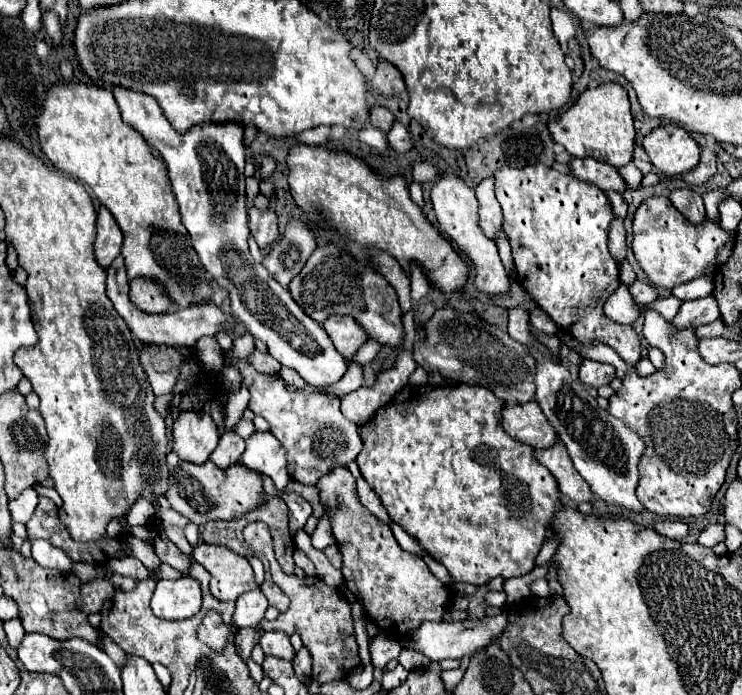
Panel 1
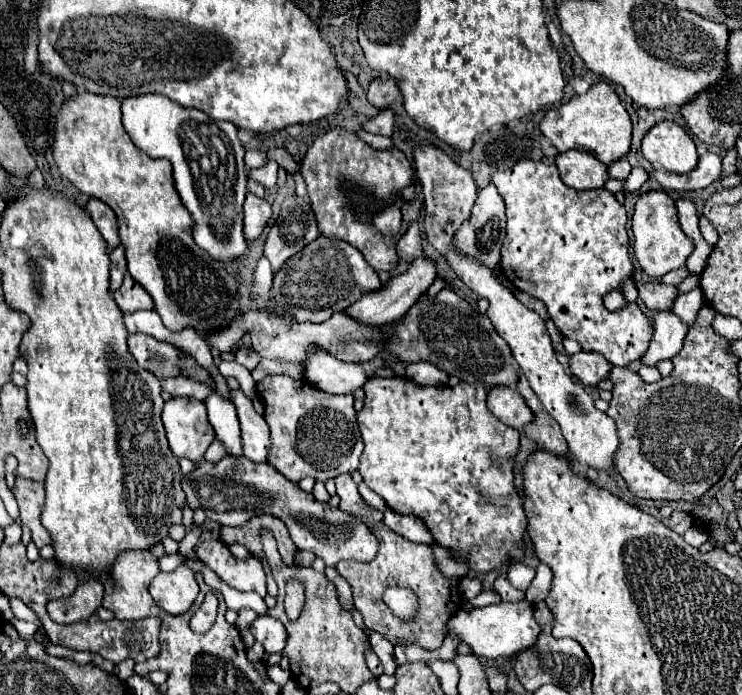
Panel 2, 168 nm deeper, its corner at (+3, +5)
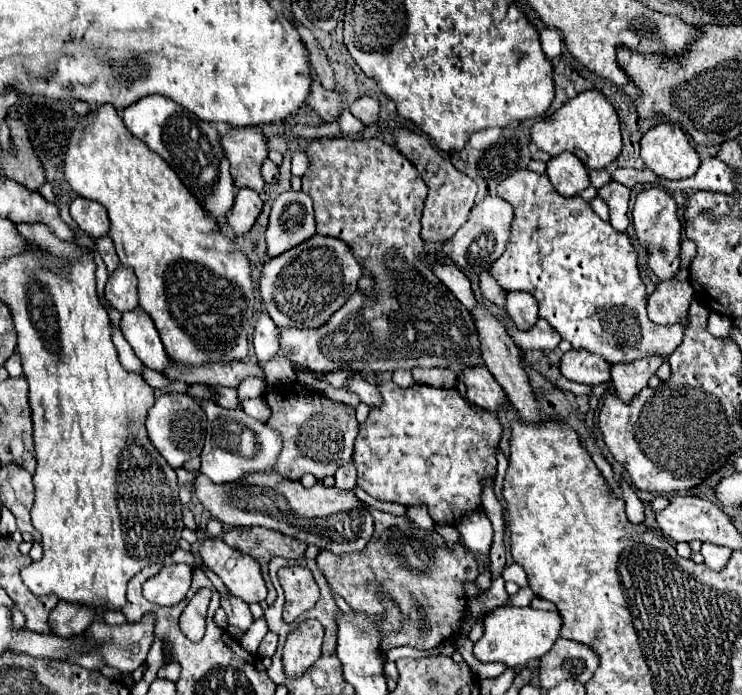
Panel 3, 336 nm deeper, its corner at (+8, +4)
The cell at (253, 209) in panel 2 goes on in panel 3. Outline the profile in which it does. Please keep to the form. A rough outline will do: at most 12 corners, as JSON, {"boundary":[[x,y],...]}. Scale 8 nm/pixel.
{"boundary":[[251,188],[235,196],[229,228],[243,236],[261,214],[263,200]]}

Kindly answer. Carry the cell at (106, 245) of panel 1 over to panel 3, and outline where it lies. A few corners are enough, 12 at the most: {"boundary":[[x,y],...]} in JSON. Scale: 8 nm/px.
{"boundary":[[87,198],[71,202],[71,216],[95,240],[109,234],[107,210]]}

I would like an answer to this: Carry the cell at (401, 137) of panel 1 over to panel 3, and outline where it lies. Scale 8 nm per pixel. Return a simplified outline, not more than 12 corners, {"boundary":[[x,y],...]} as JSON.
{"boundary":[[349,110],[339,116],[341,134],[357,136],[365,124]]}

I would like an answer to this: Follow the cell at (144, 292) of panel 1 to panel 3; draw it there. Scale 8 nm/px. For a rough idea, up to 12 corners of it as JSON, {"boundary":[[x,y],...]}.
{"boundary":[[121,266],[111,274],[105,296],[115,310],[139,306],[137,278]]}

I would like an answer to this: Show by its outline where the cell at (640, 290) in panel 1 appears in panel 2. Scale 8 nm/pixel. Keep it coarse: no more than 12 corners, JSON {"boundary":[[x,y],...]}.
{"boundary":[[664,283],[638,285],[650,311],[668,311],[678,287]]}

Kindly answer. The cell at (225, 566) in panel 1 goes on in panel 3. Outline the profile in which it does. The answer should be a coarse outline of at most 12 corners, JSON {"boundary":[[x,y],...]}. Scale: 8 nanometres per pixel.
{"boundary":[[205,538],[199,556],[247,604],[265,600],[255,558]]}

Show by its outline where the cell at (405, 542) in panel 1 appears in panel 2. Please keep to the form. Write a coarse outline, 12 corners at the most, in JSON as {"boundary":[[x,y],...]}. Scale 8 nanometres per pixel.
{"boundary":[[386,507],[388,527],[406,539],[434,543],[426,523]]}

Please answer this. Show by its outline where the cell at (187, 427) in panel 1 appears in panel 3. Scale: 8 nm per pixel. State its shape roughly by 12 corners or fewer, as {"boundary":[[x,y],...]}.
{"boundary":[[163,394],[147,434],[171,468],[199,456],[205,412],[187,394]]}

